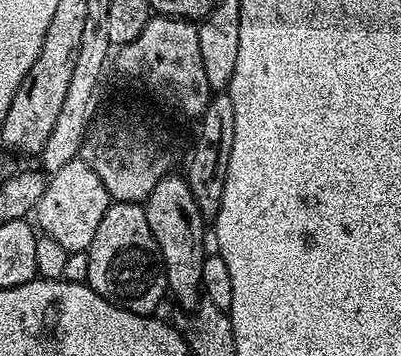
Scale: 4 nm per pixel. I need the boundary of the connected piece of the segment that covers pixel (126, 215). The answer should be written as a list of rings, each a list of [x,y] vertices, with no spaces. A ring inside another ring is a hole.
[[[112,201],[105,211],[105,219],[93,235],[93,243],[85,251],[89,259],[89,275],[86,284],[97,295],[125,311],[151,315],[168,296],[167,276],[163,256],[149,231],[147,210],[138,201]]]

